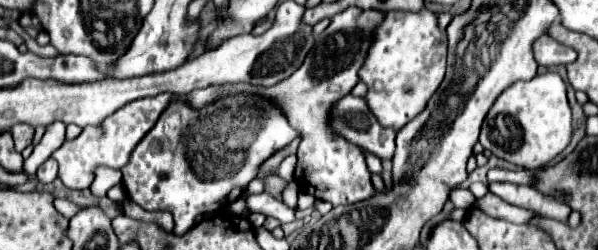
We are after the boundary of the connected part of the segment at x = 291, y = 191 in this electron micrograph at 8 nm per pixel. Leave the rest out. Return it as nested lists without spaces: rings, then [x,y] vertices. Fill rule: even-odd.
[[[290,182],[288,188],[284,190],[284,204],[290,208],[298,206],[298,184],[296,182]]]

